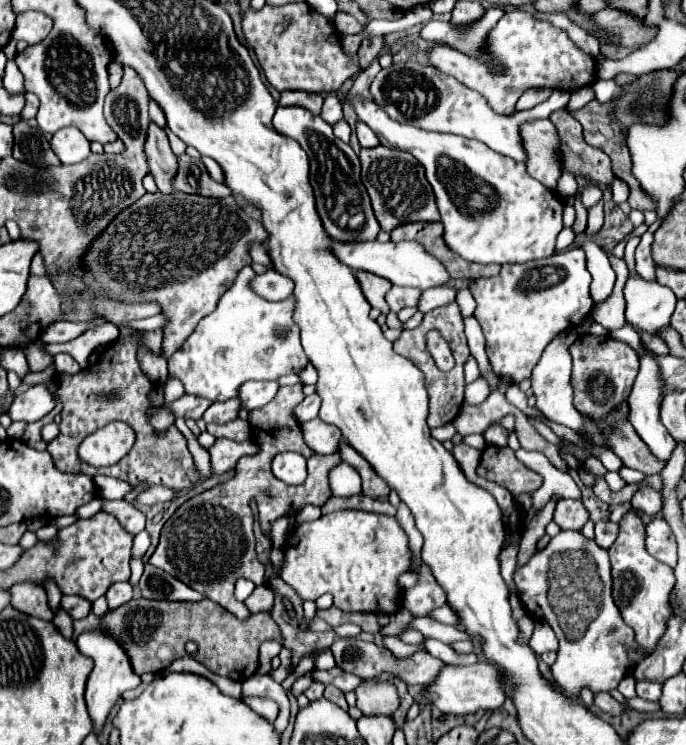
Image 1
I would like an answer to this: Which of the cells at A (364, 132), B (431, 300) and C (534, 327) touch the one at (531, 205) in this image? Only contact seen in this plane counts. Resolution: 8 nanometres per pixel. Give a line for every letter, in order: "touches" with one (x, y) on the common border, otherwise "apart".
A: touches (371, 129)
B: apart
C: touches (528, 261)

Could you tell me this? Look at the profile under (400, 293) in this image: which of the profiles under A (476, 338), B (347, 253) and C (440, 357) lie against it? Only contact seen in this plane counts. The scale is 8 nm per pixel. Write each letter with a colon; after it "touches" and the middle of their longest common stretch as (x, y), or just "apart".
A: apart
B: touches (408, 286)
C: apart

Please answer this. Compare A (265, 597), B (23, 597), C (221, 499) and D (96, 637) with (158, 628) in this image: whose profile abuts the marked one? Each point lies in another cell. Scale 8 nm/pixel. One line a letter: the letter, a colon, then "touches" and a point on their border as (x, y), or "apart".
A: touches (261, 612)
B: apart
C: touches (227, 609)
D: touches (122, 647)

